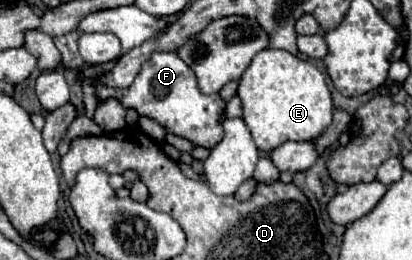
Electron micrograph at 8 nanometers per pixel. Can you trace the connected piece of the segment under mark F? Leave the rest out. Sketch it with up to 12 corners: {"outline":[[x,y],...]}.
{"outline":[[153,53],[129,89],[97,89],[211,149],[219,95],[177,53]]}

